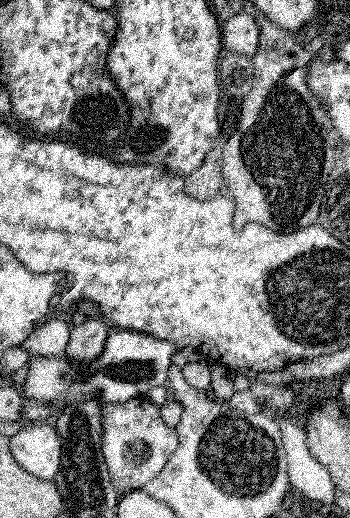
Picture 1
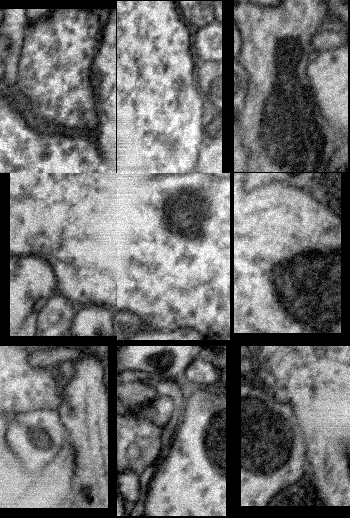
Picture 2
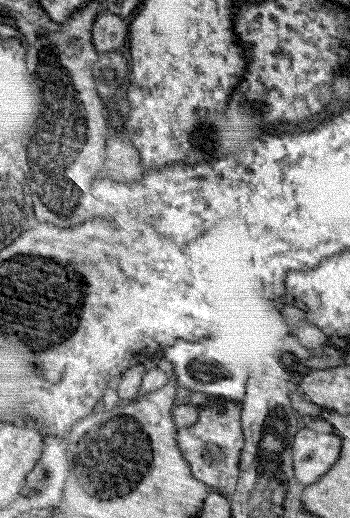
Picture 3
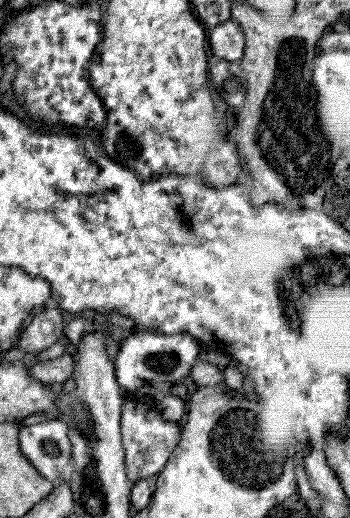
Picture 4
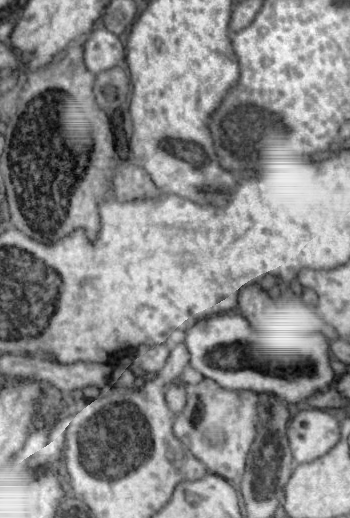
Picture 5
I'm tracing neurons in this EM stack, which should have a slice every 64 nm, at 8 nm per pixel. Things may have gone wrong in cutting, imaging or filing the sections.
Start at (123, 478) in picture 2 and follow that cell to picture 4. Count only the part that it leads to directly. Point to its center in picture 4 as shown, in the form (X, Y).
(140, 496)

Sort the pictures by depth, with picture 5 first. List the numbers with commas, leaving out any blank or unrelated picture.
5, 1, 3, 4, 2

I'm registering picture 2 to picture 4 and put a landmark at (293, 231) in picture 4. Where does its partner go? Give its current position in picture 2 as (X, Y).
(284, 218)

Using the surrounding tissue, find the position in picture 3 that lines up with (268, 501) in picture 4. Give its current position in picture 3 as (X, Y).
(92, 510)

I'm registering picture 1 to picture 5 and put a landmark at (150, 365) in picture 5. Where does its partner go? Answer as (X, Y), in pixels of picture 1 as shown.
(200, 380)

